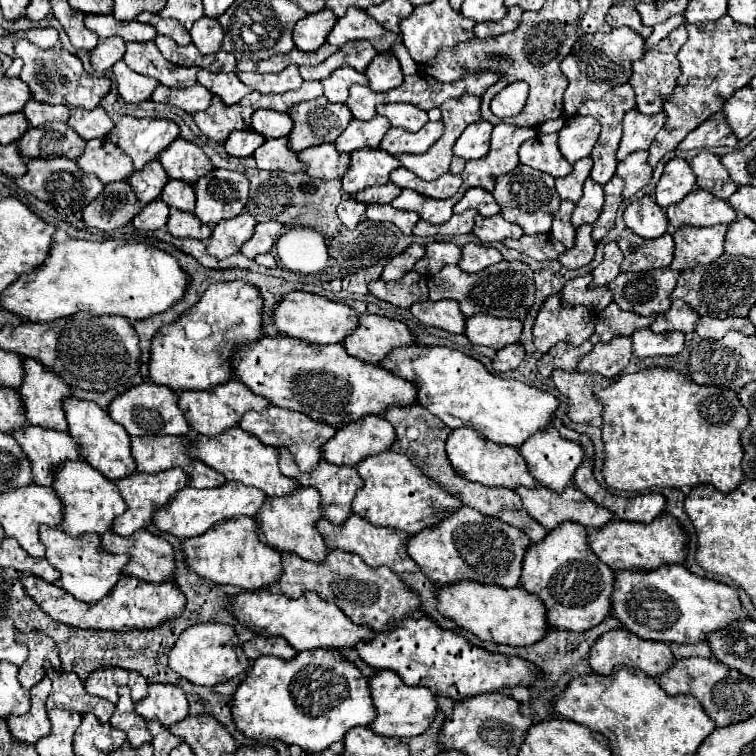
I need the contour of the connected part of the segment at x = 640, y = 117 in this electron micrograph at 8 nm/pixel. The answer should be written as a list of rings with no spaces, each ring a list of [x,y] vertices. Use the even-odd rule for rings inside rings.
[[[630,110],[624,116],[624,134],[620,140],[620,148],[616,152],[618,160],[624,160],[628,154],[636,150],[648,150],[656,134],[666,124],[666,114],[652,114],[646,116],[638,110]]]

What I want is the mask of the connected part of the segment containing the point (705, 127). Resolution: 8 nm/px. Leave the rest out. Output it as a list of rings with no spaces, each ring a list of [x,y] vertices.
[[[722,112],[714,114],[702,126],[692,130],[680,144],[680,150],[694,150],[694,148],[714,148],[714,146],[736,146],[738,138],[732,132],[730,124],[726,122],[726,116]]]

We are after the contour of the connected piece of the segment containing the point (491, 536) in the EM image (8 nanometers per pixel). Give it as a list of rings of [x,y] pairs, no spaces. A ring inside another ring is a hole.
[[[462,506],[462,510],[456,510],[438,526],[430,526],[430,530],[410,536],[406,548],[410,550],[410,558],[434,584],[446,586],[462,580],[474,580],[480,584],[512,588],[518,586],[522,560],[530,544],[532,540],[526,538],[520,528],[514,528],[498,518],[484,516],[474,508]]]

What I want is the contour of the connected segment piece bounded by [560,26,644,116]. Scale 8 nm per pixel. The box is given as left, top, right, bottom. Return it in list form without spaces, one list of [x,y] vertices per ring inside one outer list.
[[[622,26],[612,32],[582,34],[572,46],[570,54],[562,60],[560,70],[568,78],[568,88],[564,92],[564,110],[566,116],[574,116],[576,108],[586,100],[598,100],[608,90],[618,84],[626,84],[632,76],[632,62],[642,60],[644,56],[644,38],[628,26]]]

